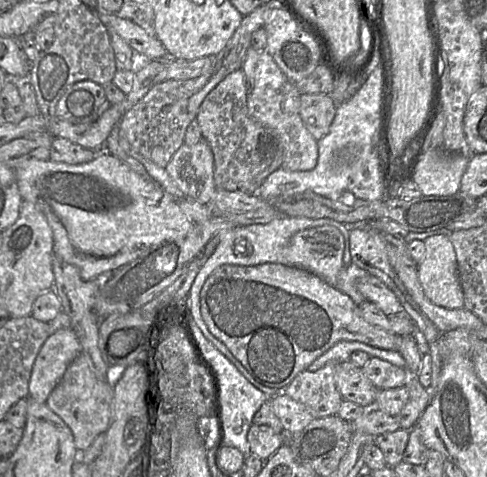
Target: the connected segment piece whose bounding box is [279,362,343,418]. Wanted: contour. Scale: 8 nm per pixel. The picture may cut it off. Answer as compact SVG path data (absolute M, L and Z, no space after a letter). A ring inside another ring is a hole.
M329 362L315 372L302 371L279 394L303 404L315 418L336 415L343 402L335 382L339 363Z

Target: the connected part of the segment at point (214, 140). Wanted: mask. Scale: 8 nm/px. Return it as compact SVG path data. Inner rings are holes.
M242 68L229 74L206 96L196 120L213 153L216 189L252 195L266 177L282 168L283 148L275 136L250 116L247 99L248 86Z

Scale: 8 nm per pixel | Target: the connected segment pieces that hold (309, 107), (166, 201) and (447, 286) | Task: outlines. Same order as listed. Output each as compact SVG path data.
M327 94L301 95L300 116L317 141L328 134L336 109L333 99Z
M97 152L92 161L75 165L29 158L14 171L22 199L35 205L52 230L53 254L76 266L83 280L92 280L118 269L154 245L182 239L193 227L174 198L157 182L139 175L109 152Z
M430 236L423 242L425 256L418 264L418 279L425 296L447 309L464 307L456 254L449 236Z

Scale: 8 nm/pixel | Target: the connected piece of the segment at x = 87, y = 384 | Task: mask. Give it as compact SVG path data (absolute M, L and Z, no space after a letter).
M81 351L66 369L46 404L70 428L76 449L83 451L108 429L112 419L112 400L113 386L97 375L90 357Z

